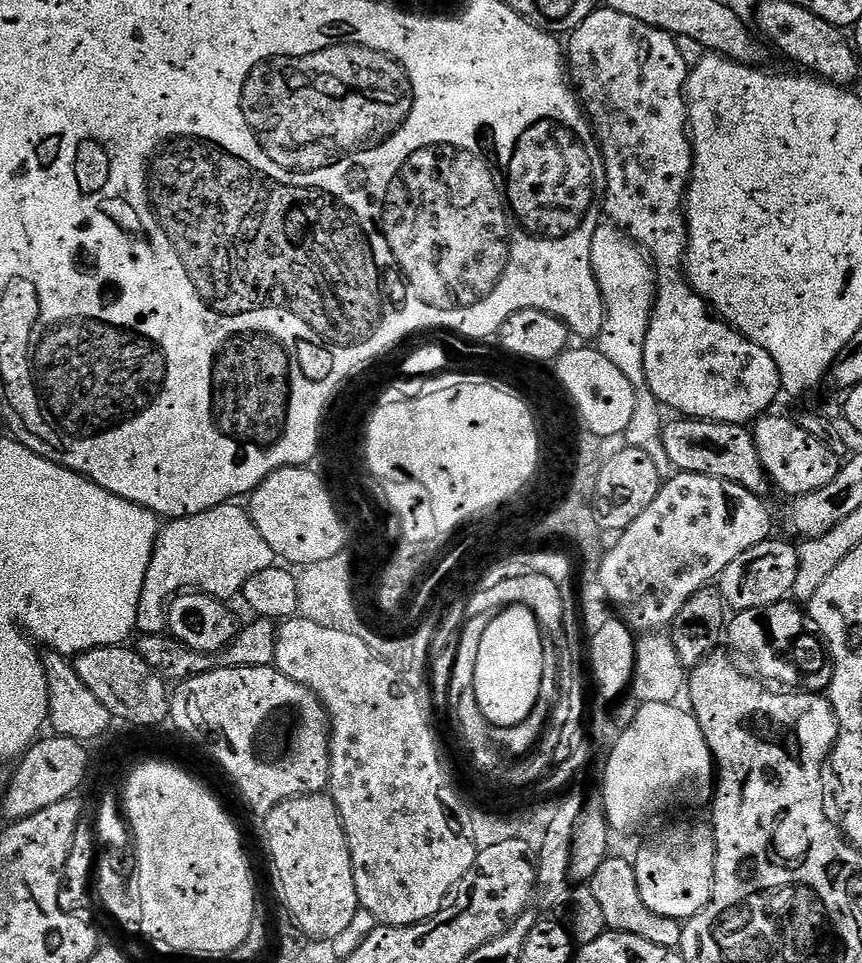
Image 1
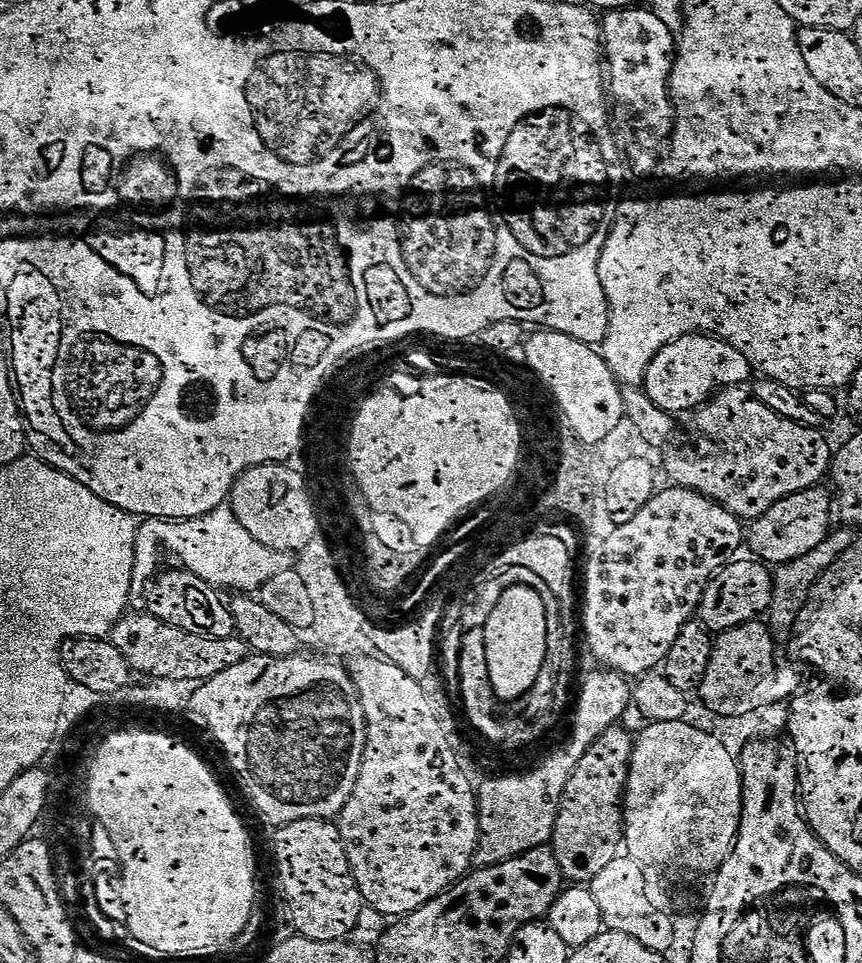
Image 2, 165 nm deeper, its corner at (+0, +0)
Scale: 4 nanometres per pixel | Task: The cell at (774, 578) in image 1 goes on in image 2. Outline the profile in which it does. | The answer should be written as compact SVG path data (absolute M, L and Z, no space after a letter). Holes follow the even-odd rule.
M733 559L724 565L704 587L698 609L699 623L709 632L719 634L763 617L772 607L772 577L769 565L755 559Z

